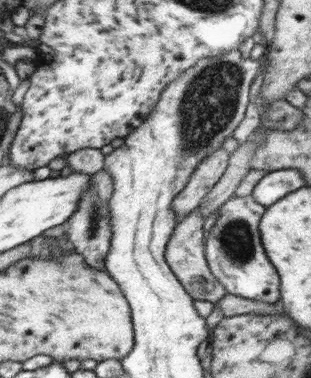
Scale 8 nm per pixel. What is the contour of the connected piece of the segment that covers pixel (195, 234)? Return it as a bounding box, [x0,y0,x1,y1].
[165,210,226,304]

